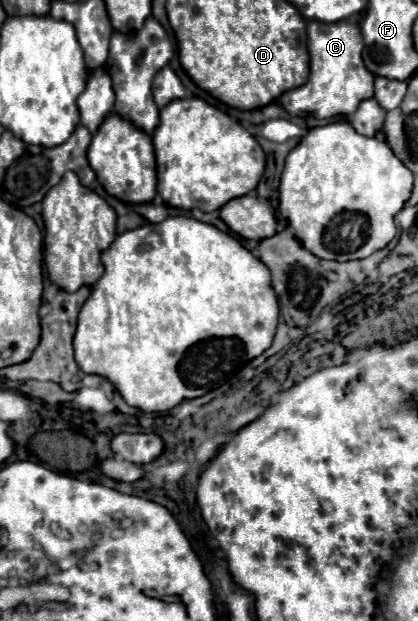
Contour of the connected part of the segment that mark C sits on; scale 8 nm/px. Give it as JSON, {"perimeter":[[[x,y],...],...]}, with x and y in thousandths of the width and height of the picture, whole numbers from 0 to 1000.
{"perimeter":[[[828,32],[780,39],[780,35],[737,35],[737,84],[742,84],[742,126],[727,138],[679,148],[670,155],[675,174],[694,187],[746,184],[751,190],[794,190],[794,187],[837,187],[852,180],[852,171],[890,158],[895,151],[895,122],[876,113],[866,100],[861,45]]]}

